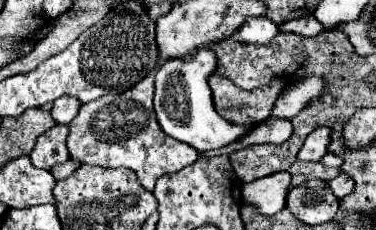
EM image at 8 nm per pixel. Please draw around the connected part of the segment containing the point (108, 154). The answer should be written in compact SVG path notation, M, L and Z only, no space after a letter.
M148 77L122 95L104 95L90 103L84 103L74 121L68 125L70 133L66 145L70 157L76 159L76 163L108 169L128 167L138 175L140 185L150 193L154 191L154 183L158 181L158 177L192 165L198 159L198 151L188 147L188 143L180 143L164 135L152 107L152 95L154 77Z

